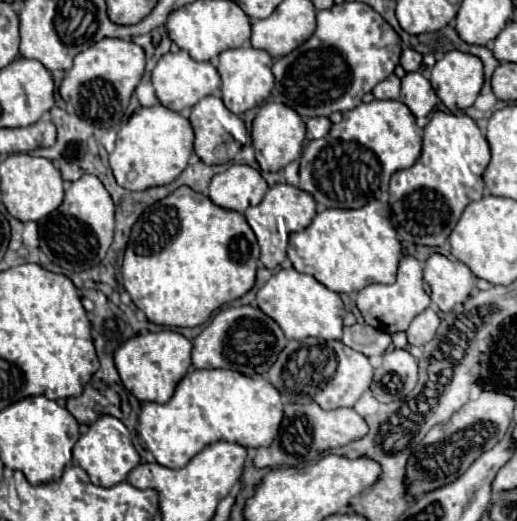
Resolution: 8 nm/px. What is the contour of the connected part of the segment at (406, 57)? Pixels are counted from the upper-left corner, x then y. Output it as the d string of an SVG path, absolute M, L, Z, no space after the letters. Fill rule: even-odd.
M403 46L403 52L401 52L401 62L399 62L399 64L403 66L403 70L405 70L405 72L419 70L419 66L421 66L421 54L419 54L419 52L415 52L413 48Z

